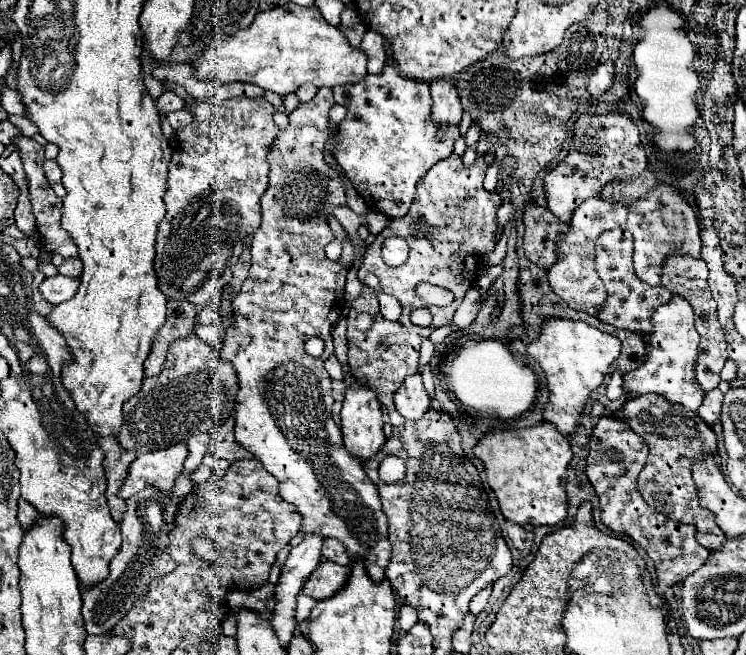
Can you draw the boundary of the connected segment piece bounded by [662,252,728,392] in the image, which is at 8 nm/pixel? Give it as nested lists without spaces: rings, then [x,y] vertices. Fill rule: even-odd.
[[[672,252],[672,256],[668,256],[668,260],[664,262],[662,284],[670,292],[684,296],[690,302],[690,306],[694,308],[696,330],[700,334],[700,354],[698,354],[698,362],[696,362],[696,380],[698,380],[698,384],[700,384],[700,388],[704,392],[710,392],[720,382],[720,370],[722,370],[724,362],[728,360],[728,354],[726,354],[724,332],[722,332],[722,326],[720,326],[718,314],[716,314],[716,302],[712,300],[712,294],[710,294],[710,288],[706,284],[706,278],[708,278],[708,268],[706,268],[702,258],[680,256],[678,252]]]

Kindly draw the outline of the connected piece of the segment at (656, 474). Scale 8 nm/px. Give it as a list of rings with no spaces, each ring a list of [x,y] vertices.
[[[642,394],[638,398],[626,400],[626,404],[616,414],[620,414],[620,418],[624,418],[624,422],[638,436],[642,436],[650,448],[648,462],[638,476],[640,494],[646,500],[646,504],[650,504],[656,512],[662,512],[676,522],[696,524],[698,526],[696,540],[712,552],[718,550],[726,536],[716,526],[716,516],[712,516],[712,512],[708,512],[706,508],[700,508],[700,498],[692,478],[692,466],[704,454],[706,456],[718,454],[714,430],[696,412],[688,412],[684,406],[664,402],[664,398],[656,394]]]

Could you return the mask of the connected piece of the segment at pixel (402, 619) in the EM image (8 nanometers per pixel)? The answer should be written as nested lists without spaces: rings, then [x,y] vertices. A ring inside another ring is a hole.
[[[402,606],[402,608],[398,610],[398,626],[400,626],[404,632],[408,632],[416,622],[418,622],[418,616],[416,616],[416,610],[414,610],[412,606]]]

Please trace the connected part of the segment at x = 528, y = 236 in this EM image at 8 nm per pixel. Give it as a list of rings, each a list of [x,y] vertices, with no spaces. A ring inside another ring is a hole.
[[[528,202],[522,210],[524,220],[524,252],[526,258],[542,268],[550,268],[556,262],[556,236],[566,232],[568,226],[562,224],[544,206]]]

